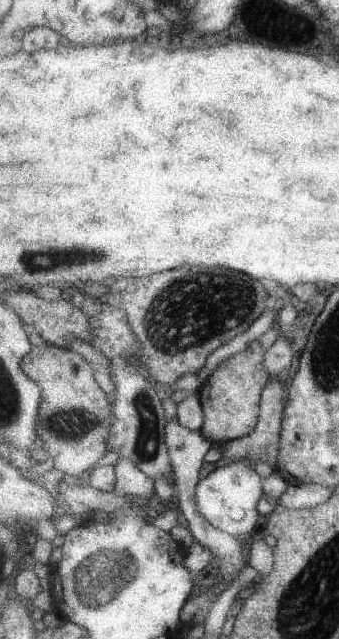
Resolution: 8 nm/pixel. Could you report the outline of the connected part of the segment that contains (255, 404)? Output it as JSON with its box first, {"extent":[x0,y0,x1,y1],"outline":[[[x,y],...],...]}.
{"extent":[199,338,273,445],"outline":[[[260,338],[256,339],[247,351],[223,361],[219,369],[209,377],[209,381],[201,387],[199,393],[206,413],[206,422],[202,432],[215,445],[255,433],[261,421],[264,391],[273,379],[273,375],[269,373],[265,365],[267,353],[269,349],[265,349]]]}

